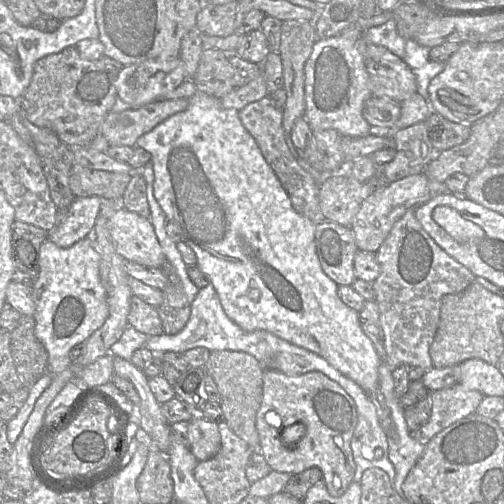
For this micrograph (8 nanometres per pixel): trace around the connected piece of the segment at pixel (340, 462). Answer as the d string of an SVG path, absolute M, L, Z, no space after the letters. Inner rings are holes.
M272 369L262 370L262 400L256 414L256 429L259 436L259 451L270 468L276 472L297 474L317 467L323 473L323 481L329 494L341 496L353 481L356 464L351 449L351 439L357 425L358 416L354 400L335 381L317 371L288 376ZM296 423L305 426L305 432L298 442L286 446L281 440L282 431Z

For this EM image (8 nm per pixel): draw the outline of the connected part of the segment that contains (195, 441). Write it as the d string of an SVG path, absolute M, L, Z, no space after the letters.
M195 415L188 423L188 440L198 462L213 458L221 448L218 424Z

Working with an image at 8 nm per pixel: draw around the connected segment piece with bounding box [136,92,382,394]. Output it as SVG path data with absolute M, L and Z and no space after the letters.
M197 92L189 99L186 110L170 116L150 132L139 137L136 141L136 147L143 148L151 153L155 175L154 196L168 221L174 222L179 227L182 241L194 251L197 257L196 266L209 277L227 317L246 332L265 330L294 345L316 353L340 373L356 382L367 394L377 392L379 388L378 370L382 360L379 358L372 341L361 328L359 312L343 303L337 293L338 285L324 273L315 247L316 225L293 208L287 192L263 157L256 140L242 124L239 110L224 108L220 99Z

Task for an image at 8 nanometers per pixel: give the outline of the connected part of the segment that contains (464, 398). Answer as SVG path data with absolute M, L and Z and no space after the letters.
M458 383L430 393L431 415L427 423L420 426L421 441L427 443L436 434L449 427L460 419L476 412L477 407L483 400L484 395L476 390L465 390Z

